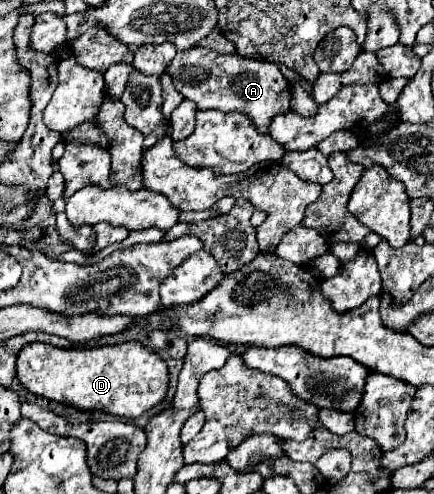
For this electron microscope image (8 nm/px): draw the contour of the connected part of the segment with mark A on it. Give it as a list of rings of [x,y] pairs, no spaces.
[[[194,46],[190,50],[178,50],[166,72],[172,76],[176,90],[192,100],[198,110],[222,110],[222,112],[240,112],[254,120],[254,126],[260,134],[268,134],[274,114],[284,114],[290,110],[290,84],[280,74],[278,66],[266,60],[222,56],[214,50]]]

